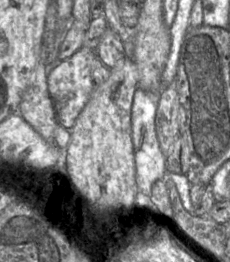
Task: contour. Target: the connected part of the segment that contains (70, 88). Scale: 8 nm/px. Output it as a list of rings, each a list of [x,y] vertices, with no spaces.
[[[82,47],[70,58],[57,62],[49,71],[47,83],[53,101],[56,120],[67,130],[71,130],[88,103],[95,88],[92,78],[92,62],[97,57],[96,51]]]

